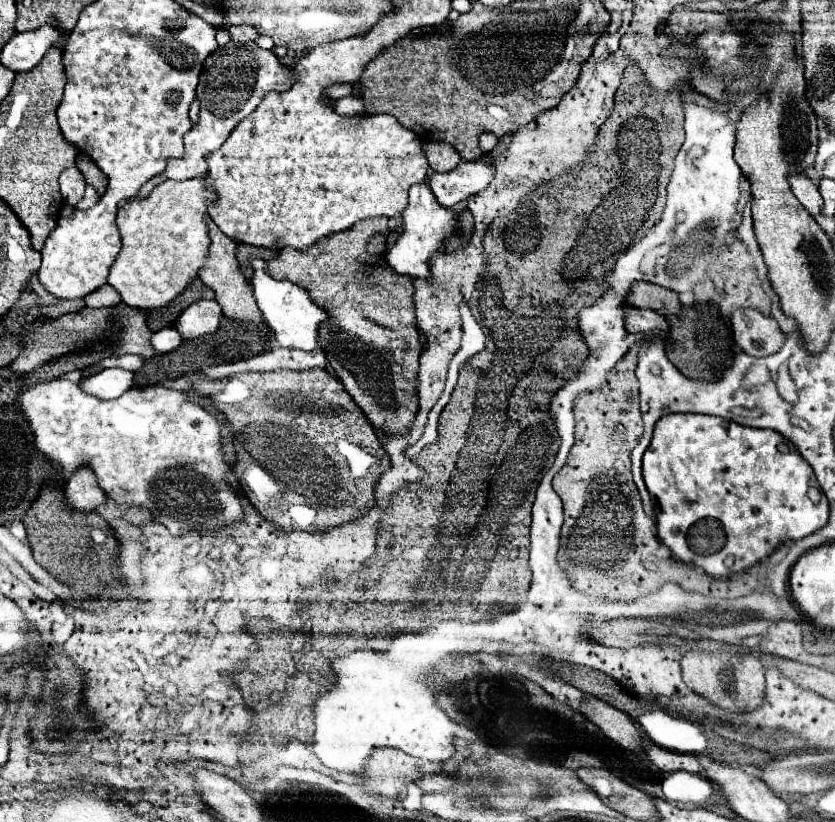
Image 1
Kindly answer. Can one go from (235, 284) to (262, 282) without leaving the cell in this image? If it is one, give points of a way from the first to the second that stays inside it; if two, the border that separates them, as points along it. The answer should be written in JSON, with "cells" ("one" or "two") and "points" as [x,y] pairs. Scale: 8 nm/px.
{"cells":"two","points":[[250,281],[250,285],[253,289],[253,296],[255,297],[257,306],[259,307],[261,314],[263,315],[264,323]]}

